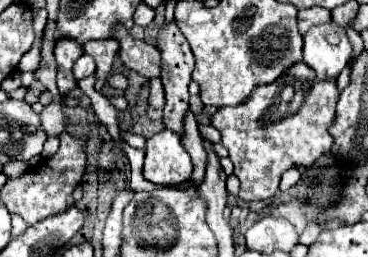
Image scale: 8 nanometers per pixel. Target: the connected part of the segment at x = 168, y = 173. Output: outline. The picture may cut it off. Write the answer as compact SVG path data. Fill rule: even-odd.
M164 128L146 142L144 178L154 184L176 184L190 180L192 160L182 148L180 136Z

